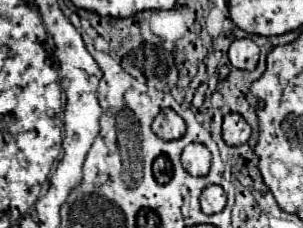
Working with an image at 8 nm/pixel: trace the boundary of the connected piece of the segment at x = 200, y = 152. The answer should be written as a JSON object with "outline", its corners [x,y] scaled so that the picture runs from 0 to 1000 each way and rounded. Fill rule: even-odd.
{"outline":[[[620,632],[601,667],[601,728],[634,772],[680,772],[693,754],[693,658],[673,632]]]}

